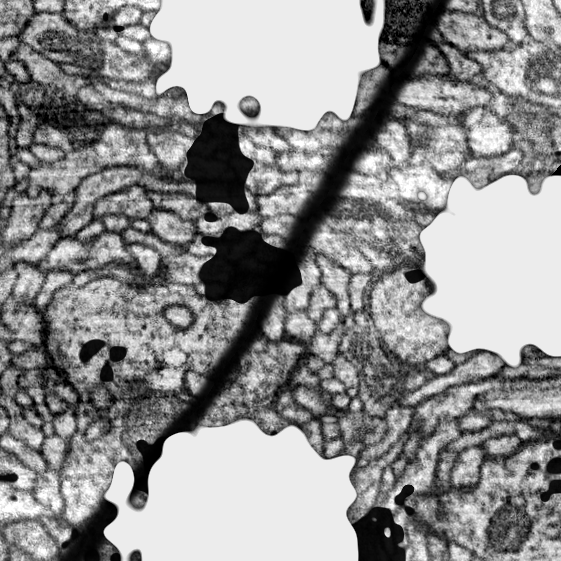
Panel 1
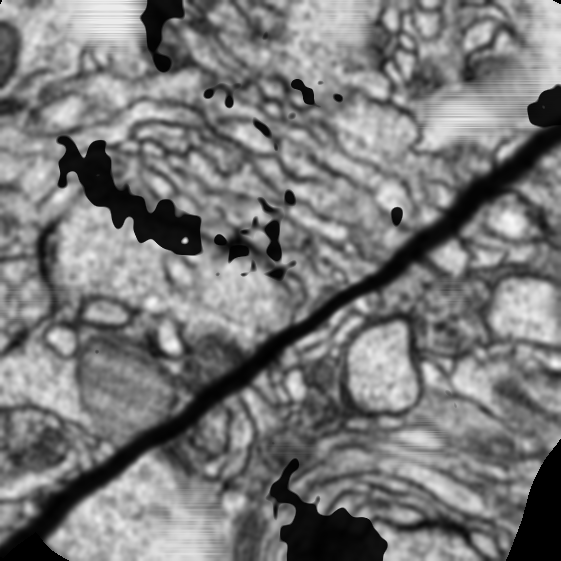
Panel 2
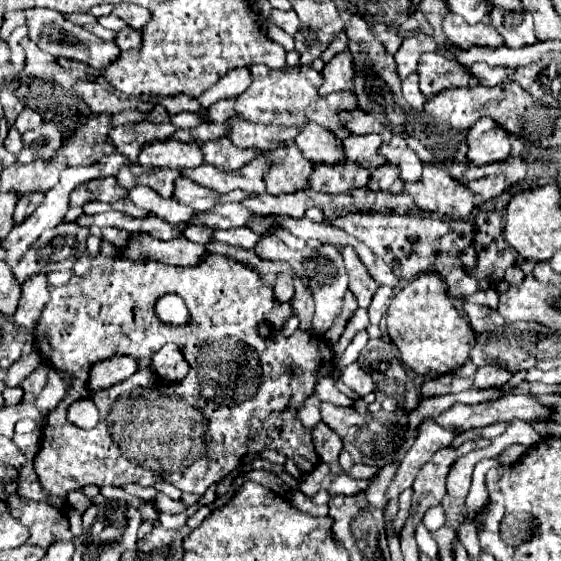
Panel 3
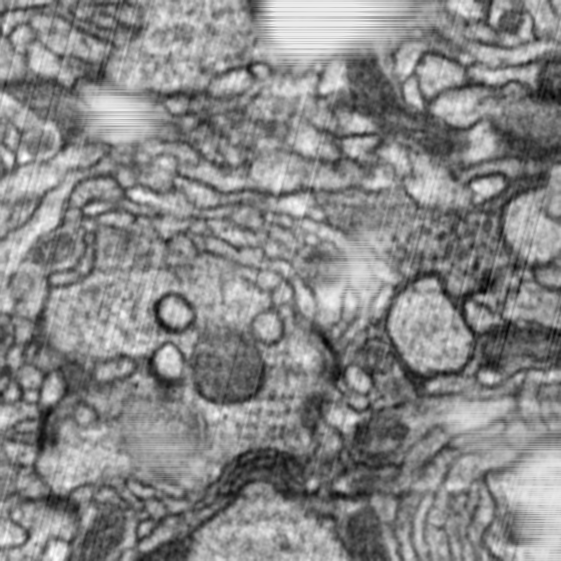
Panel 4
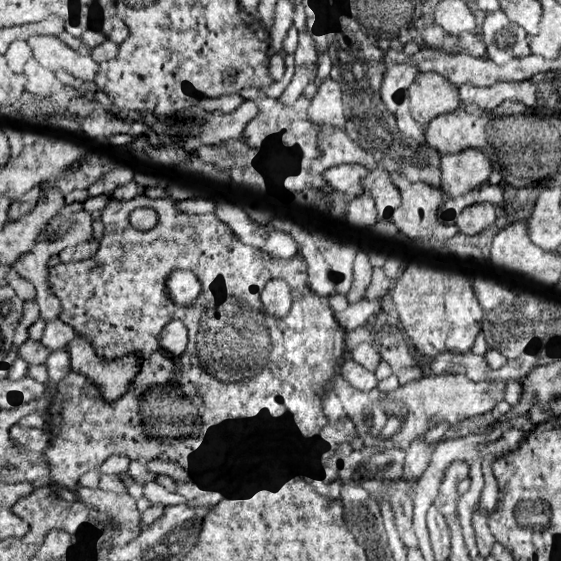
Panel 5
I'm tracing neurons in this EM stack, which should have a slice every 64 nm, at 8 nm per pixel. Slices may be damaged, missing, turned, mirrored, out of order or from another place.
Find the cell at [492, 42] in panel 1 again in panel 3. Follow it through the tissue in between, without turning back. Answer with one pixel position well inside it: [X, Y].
[479, 35]

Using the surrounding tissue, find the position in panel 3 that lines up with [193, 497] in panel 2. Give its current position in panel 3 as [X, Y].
[301, 519]

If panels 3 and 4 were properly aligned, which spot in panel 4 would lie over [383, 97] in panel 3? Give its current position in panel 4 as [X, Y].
[383, 97]

